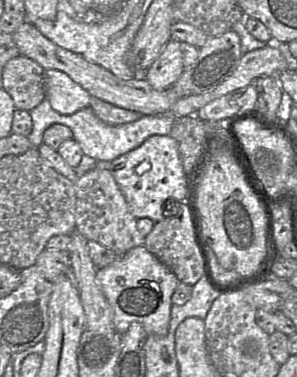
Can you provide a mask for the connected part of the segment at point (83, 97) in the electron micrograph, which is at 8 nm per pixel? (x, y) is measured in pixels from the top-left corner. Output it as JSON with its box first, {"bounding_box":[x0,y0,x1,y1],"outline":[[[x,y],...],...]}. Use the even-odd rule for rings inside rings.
{"bounding_box":[44,69,90,115],"outline":[[[45,69],[44,85],[45,99],[59,114],[70,115],[89,104],[90,94],[64,72]]]}

